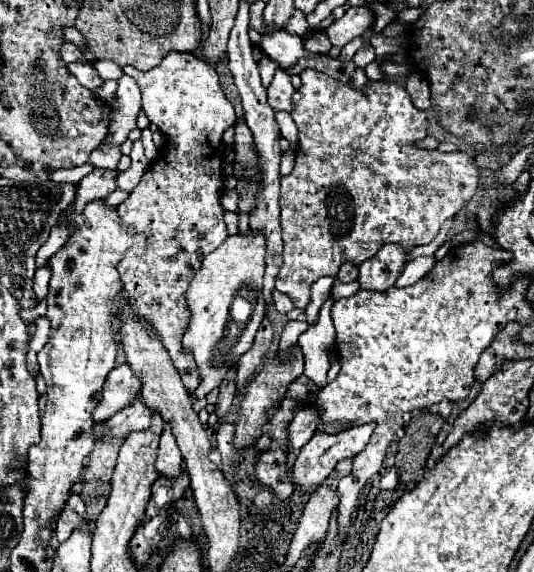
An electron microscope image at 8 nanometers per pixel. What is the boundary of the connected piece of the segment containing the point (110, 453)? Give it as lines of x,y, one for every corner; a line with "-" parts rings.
103,439
103,441
97,441
95,443
95,449
89,457
89,471
85,475
85,481
89,479
99,479
99,477
107,477
111,479
111,473
115,469
115,463
117,463
117,453
119,453
119,445
123,441
121,439

